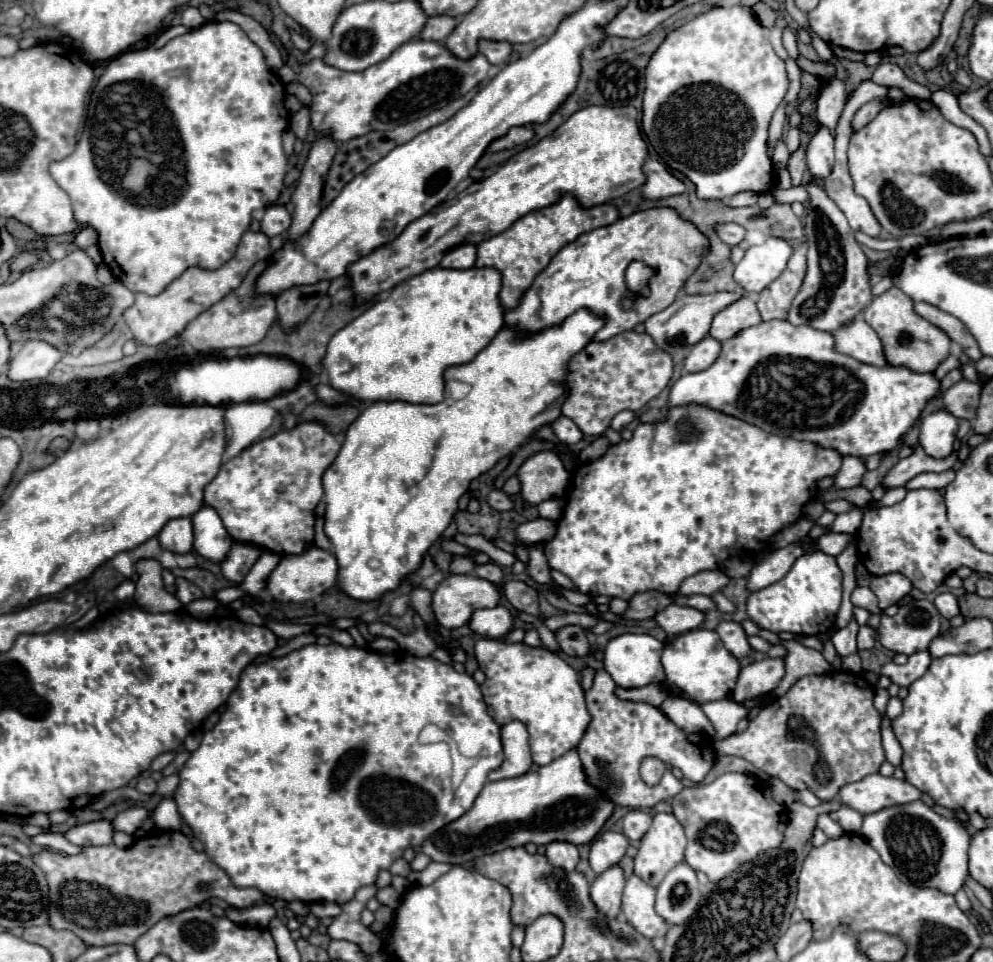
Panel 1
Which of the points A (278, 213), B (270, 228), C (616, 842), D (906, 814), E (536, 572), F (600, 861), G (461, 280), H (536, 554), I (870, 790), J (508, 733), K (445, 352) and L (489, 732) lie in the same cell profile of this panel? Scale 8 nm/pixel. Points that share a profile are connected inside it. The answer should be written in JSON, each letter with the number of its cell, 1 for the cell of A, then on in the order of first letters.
{"A":1,"B":1,"C":2,"D":3,"E":4,"F":2,"G":5,"H":4,"I":6,"J":7,"K":5,"L":8}

